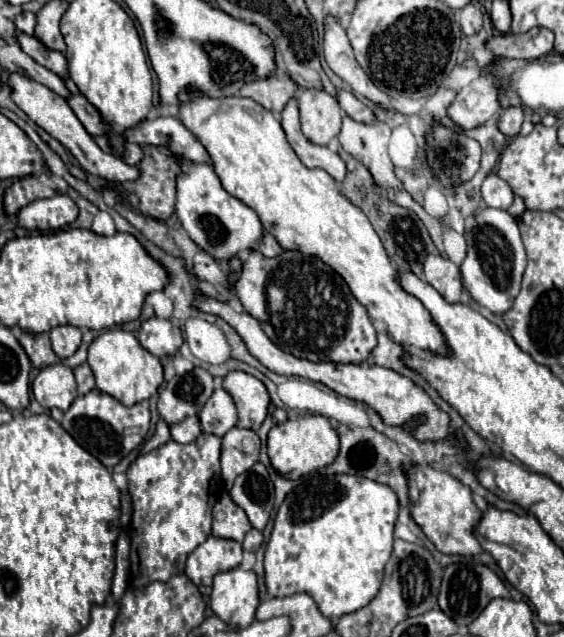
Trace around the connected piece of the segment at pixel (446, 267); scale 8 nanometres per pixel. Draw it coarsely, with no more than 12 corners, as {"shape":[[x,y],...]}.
{"shape":[[428,256],[424,280],[456,304],[462,276],[454,262]]}

